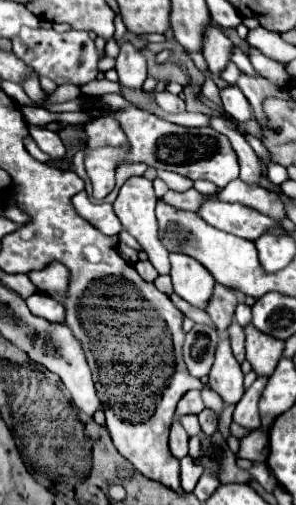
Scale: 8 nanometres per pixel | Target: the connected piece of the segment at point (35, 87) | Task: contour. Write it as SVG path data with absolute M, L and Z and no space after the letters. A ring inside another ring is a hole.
M33 75L31 79L27 79L27 83L23 83L23 89L25 89L25 93L35 101L35 103L41 103L47 95L41 91L41 87L39 87L39 79L37 79L37 75Z

